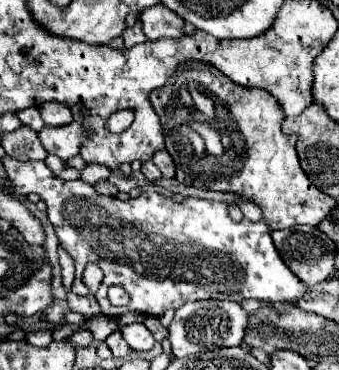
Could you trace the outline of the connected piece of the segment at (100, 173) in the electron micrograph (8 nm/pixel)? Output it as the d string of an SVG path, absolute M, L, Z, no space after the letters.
M88 164L81 171L81 179L89 184L94 185L99 180L105 180L108 178L110 170L100 164Z

